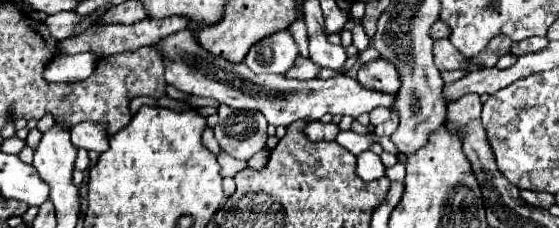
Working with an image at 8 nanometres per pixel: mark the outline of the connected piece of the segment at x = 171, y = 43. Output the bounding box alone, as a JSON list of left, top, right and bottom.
[154,28,398,134]

